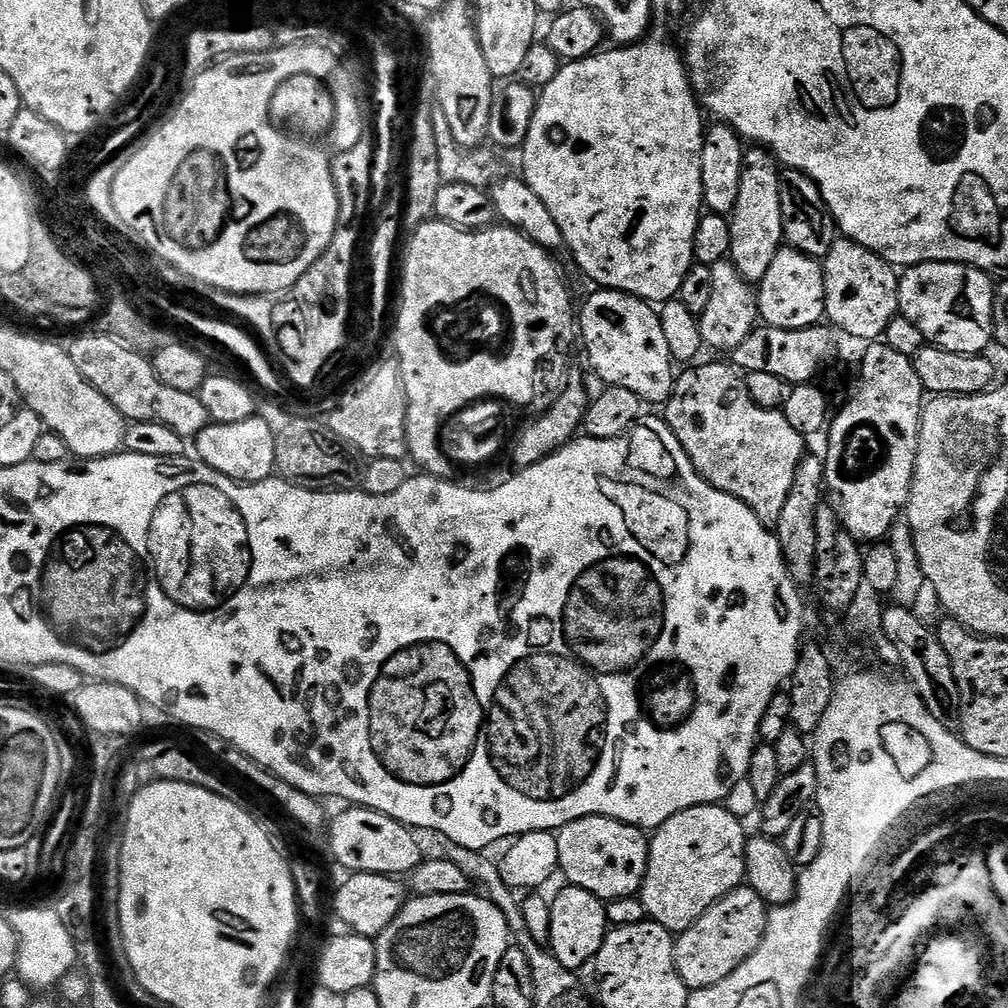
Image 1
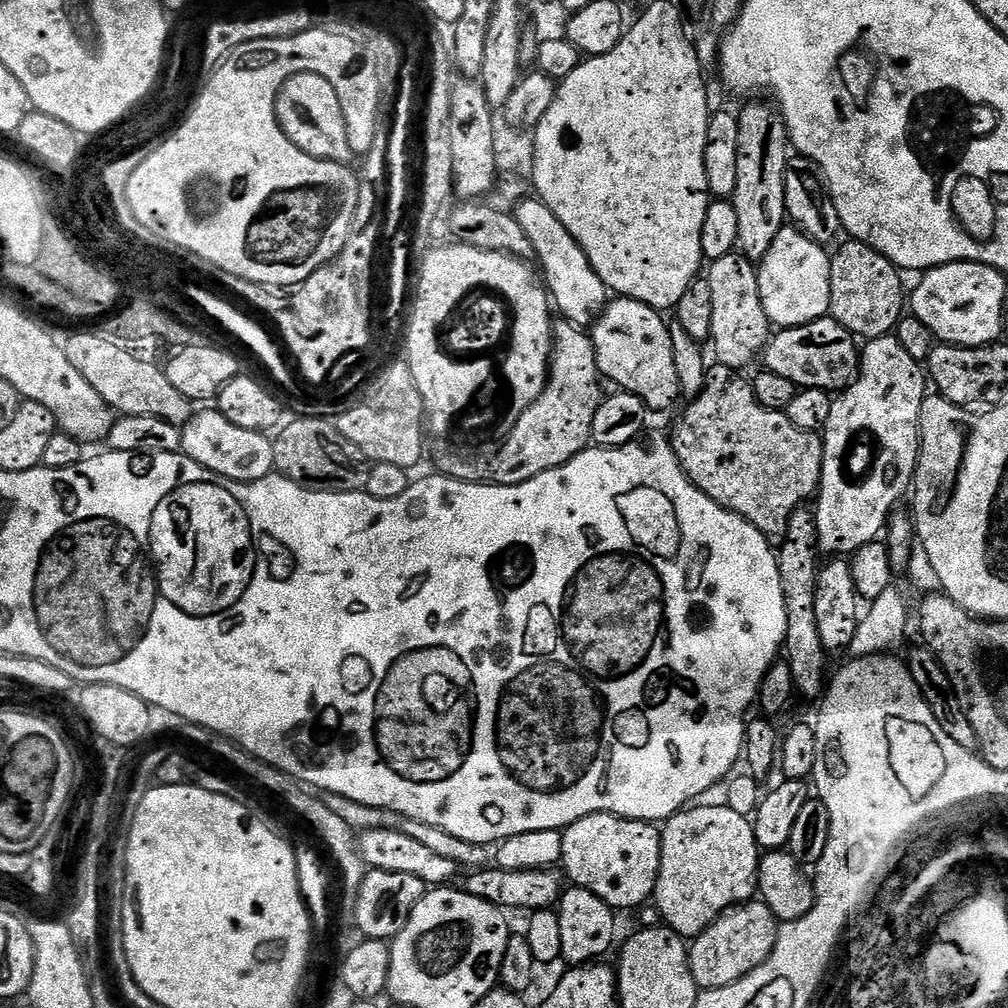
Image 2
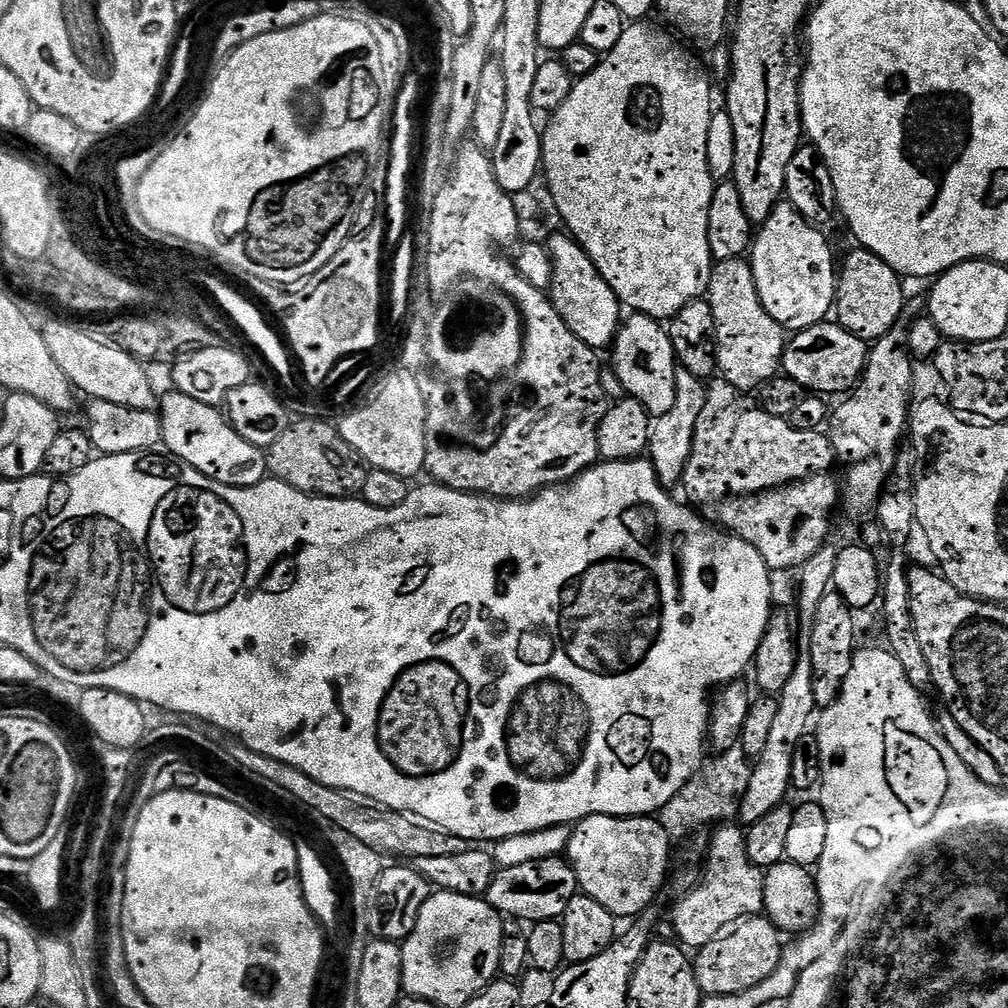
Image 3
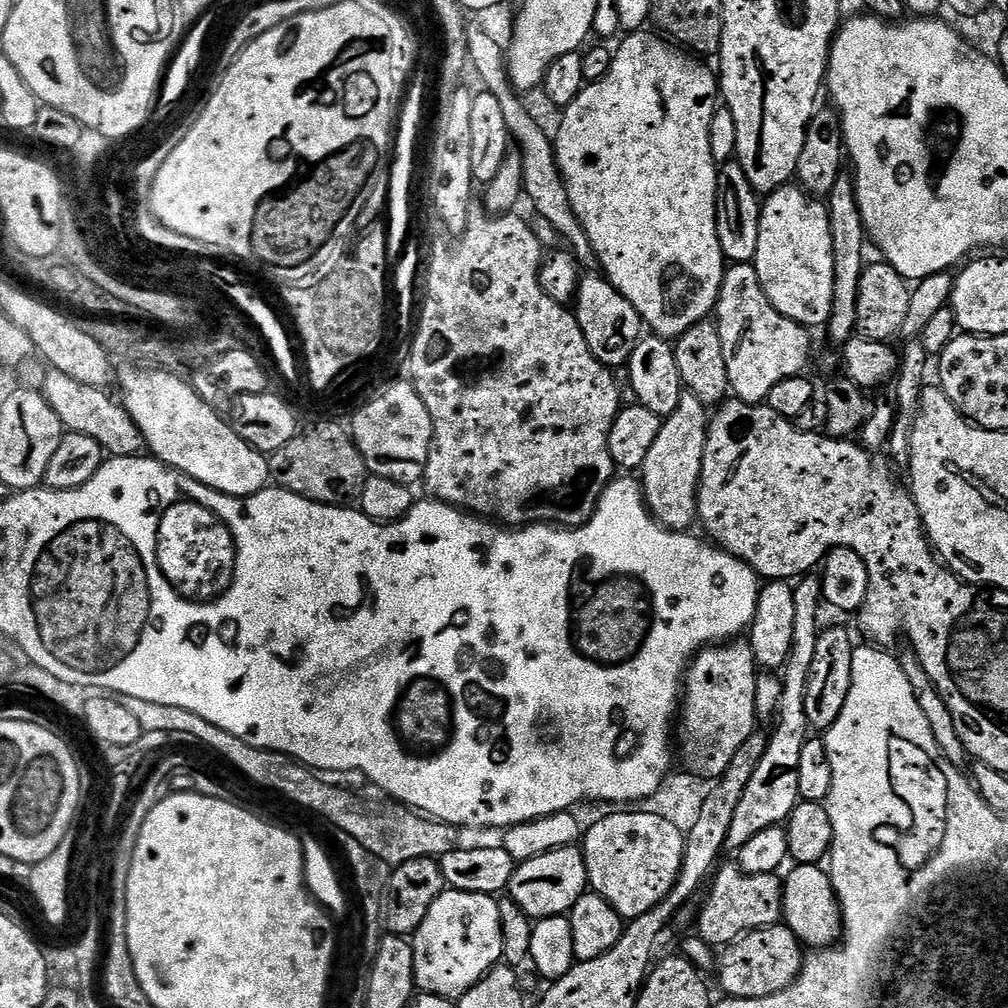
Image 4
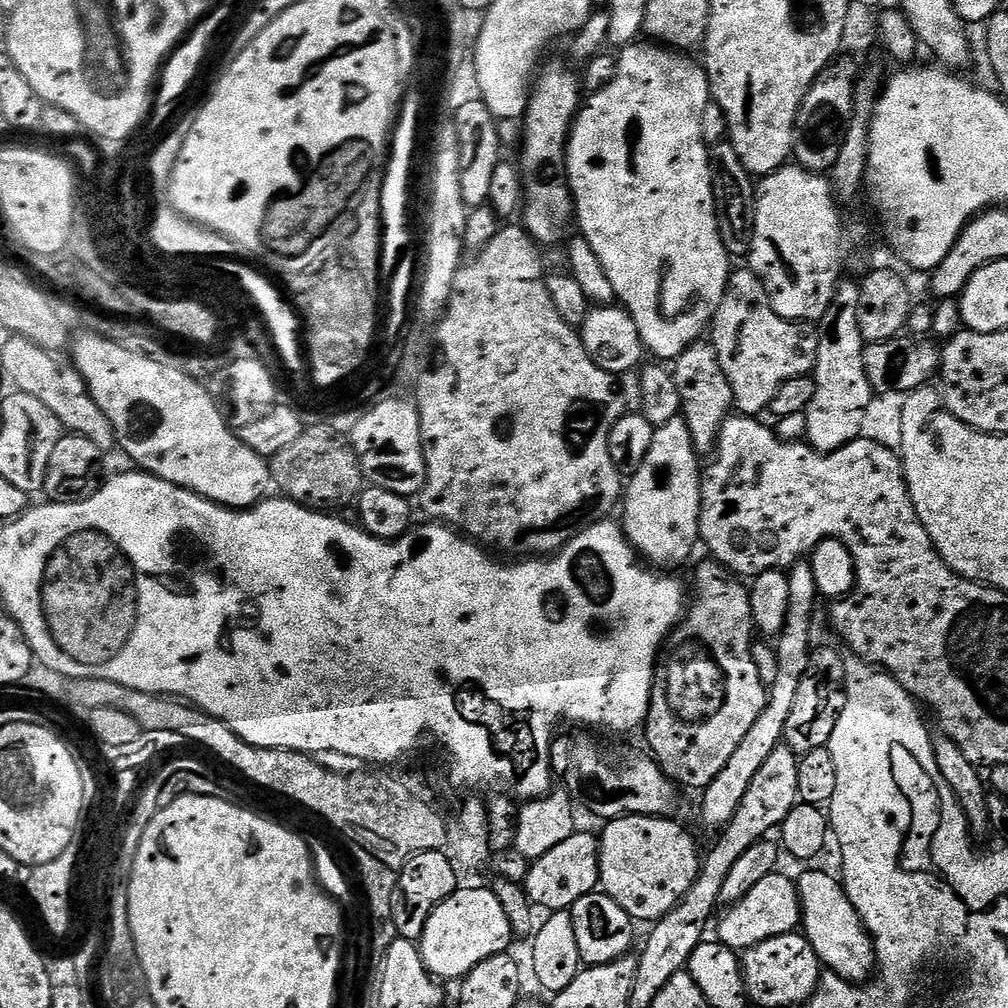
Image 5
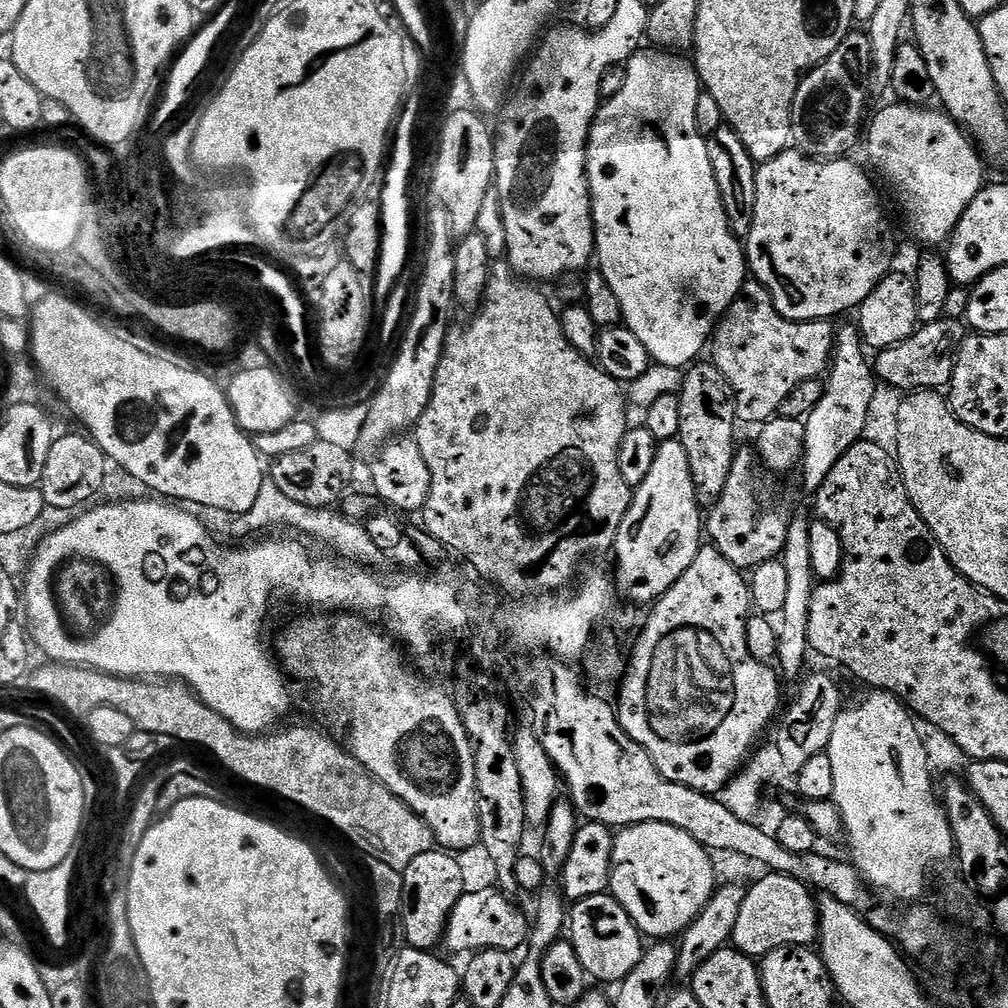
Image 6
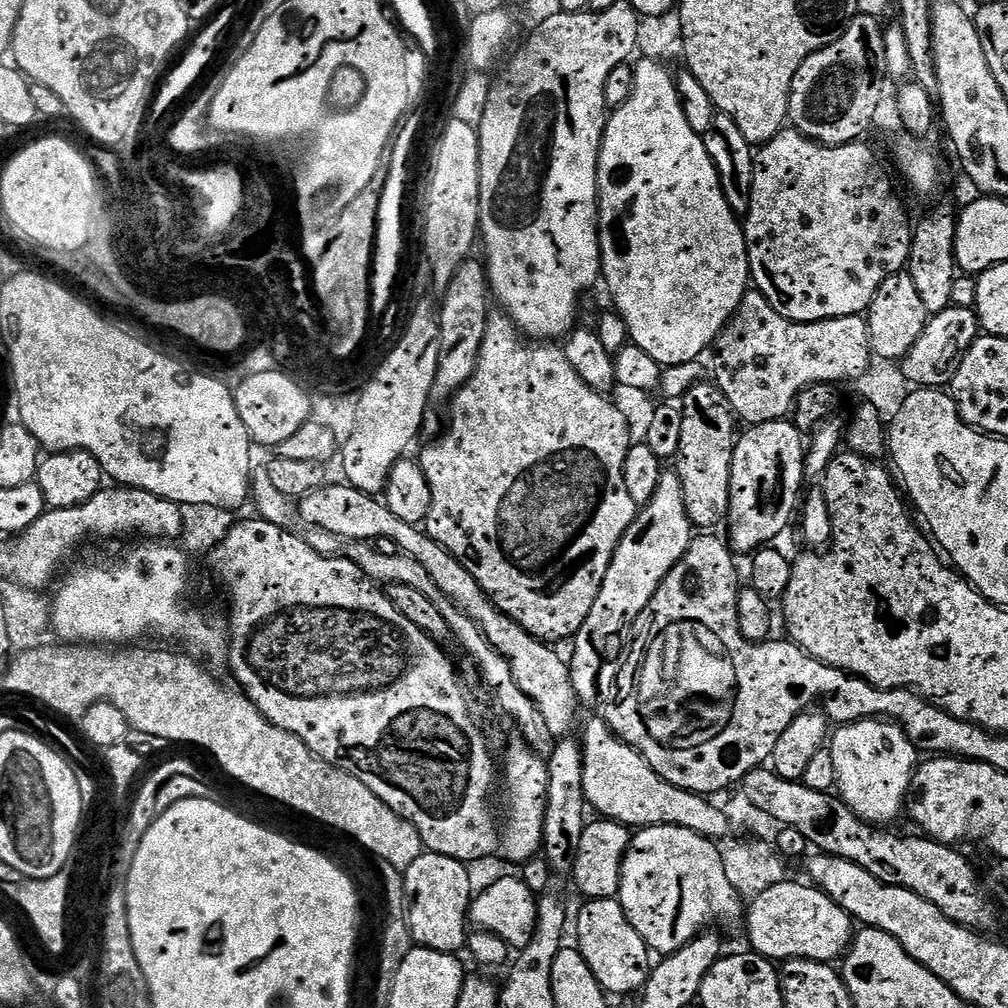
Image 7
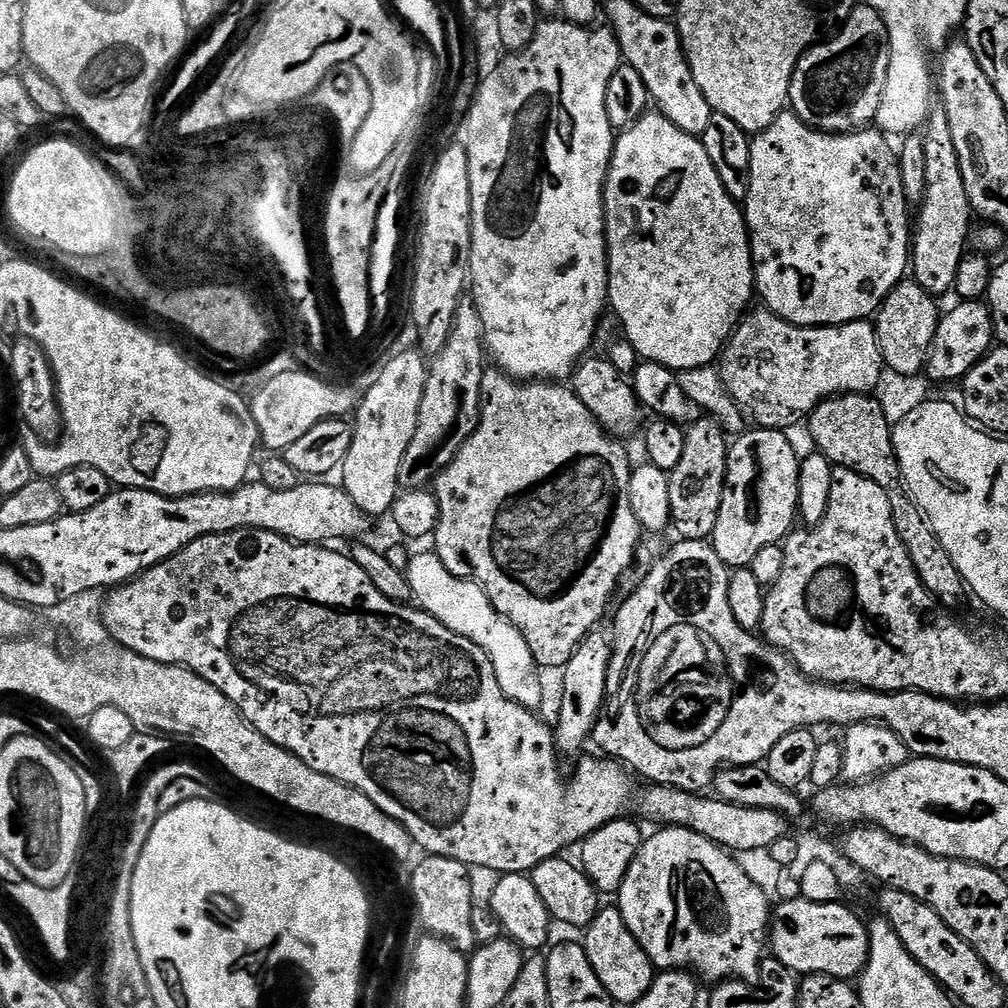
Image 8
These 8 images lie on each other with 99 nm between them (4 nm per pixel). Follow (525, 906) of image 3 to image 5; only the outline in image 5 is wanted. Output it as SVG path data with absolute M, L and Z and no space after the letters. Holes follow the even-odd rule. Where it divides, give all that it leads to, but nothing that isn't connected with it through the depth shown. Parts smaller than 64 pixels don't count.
M577 830L566 842L554 846L542 858L528 865L523 885L528 901L537 909L548 908L549 913L570 910L578 898L597 891L600 883L600 842L595 835Z

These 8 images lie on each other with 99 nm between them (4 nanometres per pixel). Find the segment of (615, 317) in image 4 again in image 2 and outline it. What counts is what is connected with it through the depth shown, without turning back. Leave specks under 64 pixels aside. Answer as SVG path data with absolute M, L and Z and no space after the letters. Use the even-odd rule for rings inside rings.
M538 198L521 200L514 209L514 215L526 238L530 238L530 246L534 246L534 260L542 273L555 311L578 328L587 329L595 324L610 302L610 293L602 278L594 274L594 266L590 266L590 258L586 258L582 246L574 242L574 234L570 234L570 230L558 222L554 210L550 210L550 206Z

